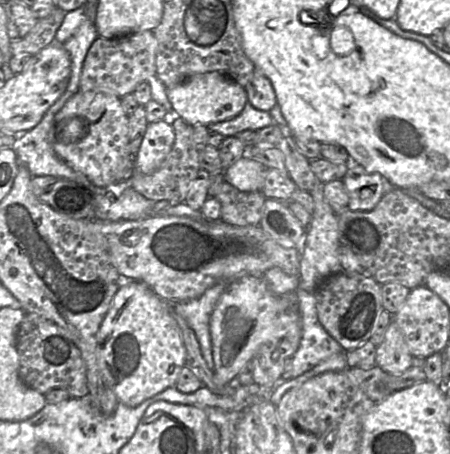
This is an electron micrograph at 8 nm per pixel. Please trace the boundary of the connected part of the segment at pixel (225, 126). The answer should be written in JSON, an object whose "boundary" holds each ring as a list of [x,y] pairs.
{"boundary":[[[247,102],[237,116],[225,121],[211,123],[207,127],[227,137],[235,136],[244,130],[257,131],[272,124],[279,125],[282,130],[287,129],[286,120],[278,104],[267,112],[258,110]]]}

